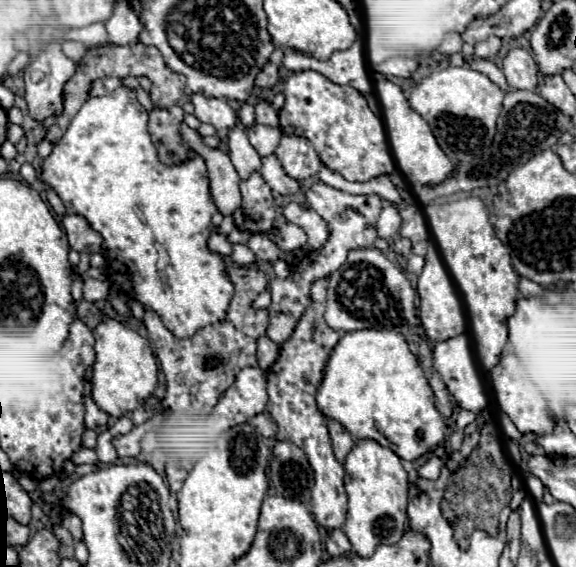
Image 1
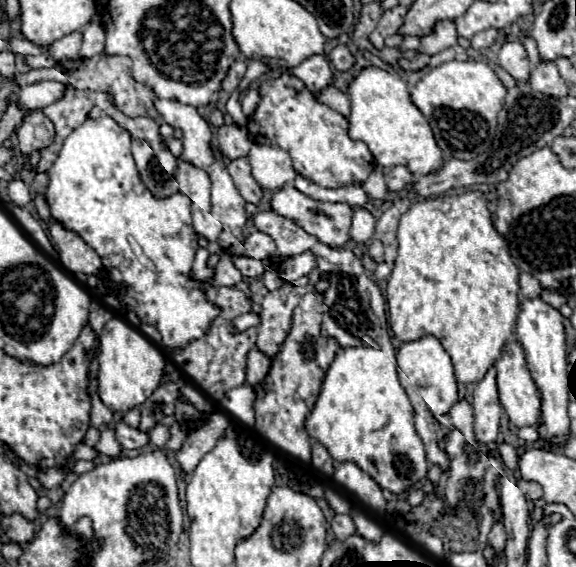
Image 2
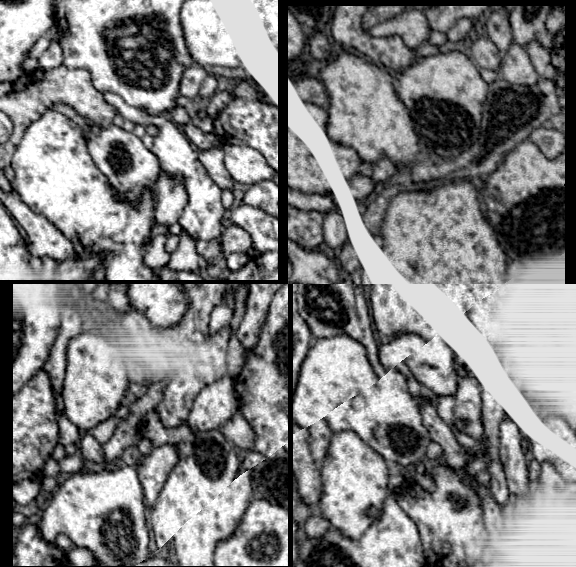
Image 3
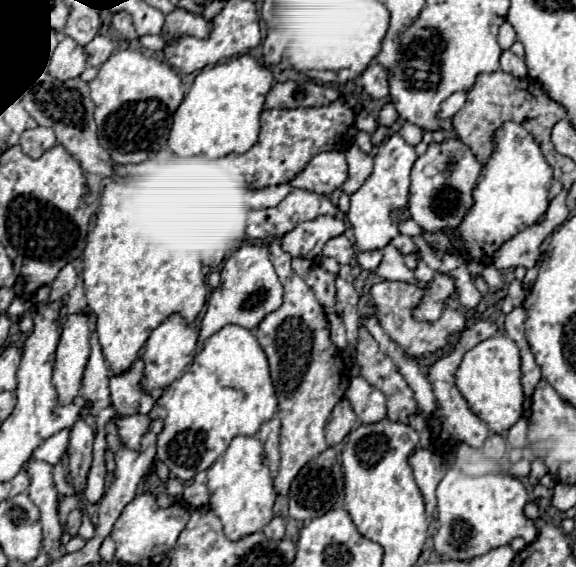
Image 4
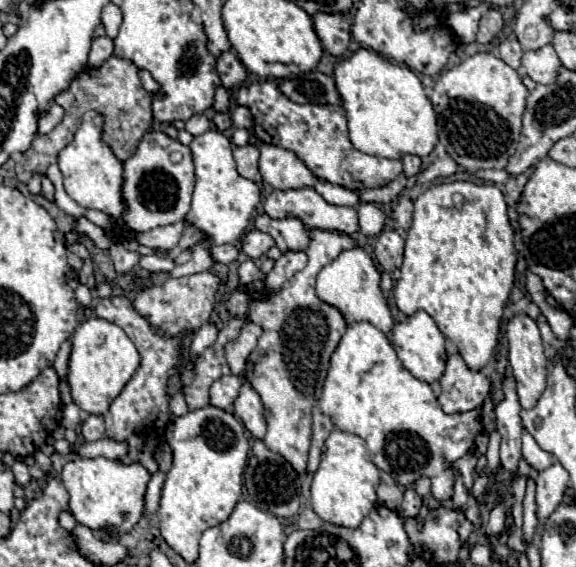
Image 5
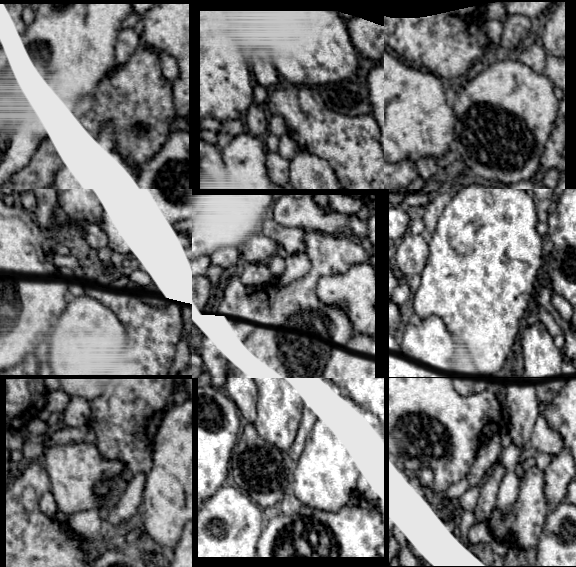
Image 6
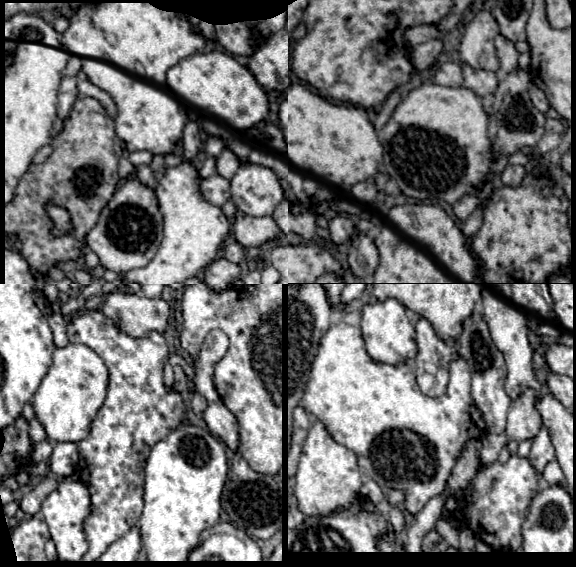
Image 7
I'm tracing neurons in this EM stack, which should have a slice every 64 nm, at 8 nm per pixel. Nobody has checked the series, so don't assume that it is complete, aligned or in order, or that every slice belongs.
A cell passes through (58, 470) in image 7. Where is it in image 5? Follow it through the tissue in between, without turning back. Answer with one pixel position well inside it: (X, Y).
(93, 428)

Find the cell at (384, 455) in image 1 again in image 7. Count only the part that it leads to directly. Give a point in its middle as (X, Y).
(328, 477)

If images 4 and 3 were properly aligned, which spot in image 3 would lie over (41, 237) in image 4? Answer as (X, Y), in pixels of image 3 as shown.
(540, 234)

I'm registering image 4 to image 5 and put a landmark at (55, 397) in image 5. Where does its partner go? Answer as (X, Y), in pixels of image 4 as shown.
(539, 416)

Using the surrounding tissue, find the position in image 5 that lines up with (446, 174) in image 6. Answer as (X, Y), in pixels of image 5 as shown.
(430, 166)

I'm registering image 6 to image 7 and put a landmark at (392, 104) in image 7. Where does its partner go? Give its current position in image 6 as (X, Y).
(469, 77)

